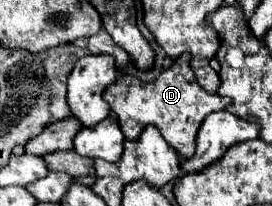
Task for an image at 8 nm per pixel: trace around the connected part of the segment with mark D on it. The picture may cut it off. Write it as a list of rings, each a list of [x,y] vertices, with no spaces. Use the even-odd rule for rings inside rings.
[[[183,54],[173,62],[171,68],[164,69],[155,82],[143,84],[139,78],[123,76],[121,80],[117,80],[117,84],[105,90],[103,100],[111,106],[127,140],[137,140],[143,128],[153,124],[181,158],[191,158],[195,154],[195,136],[201,122],[211,112],[225,110],[227,104],[223,96],[209,94],[197,84],[189,60],[191,56]]]

